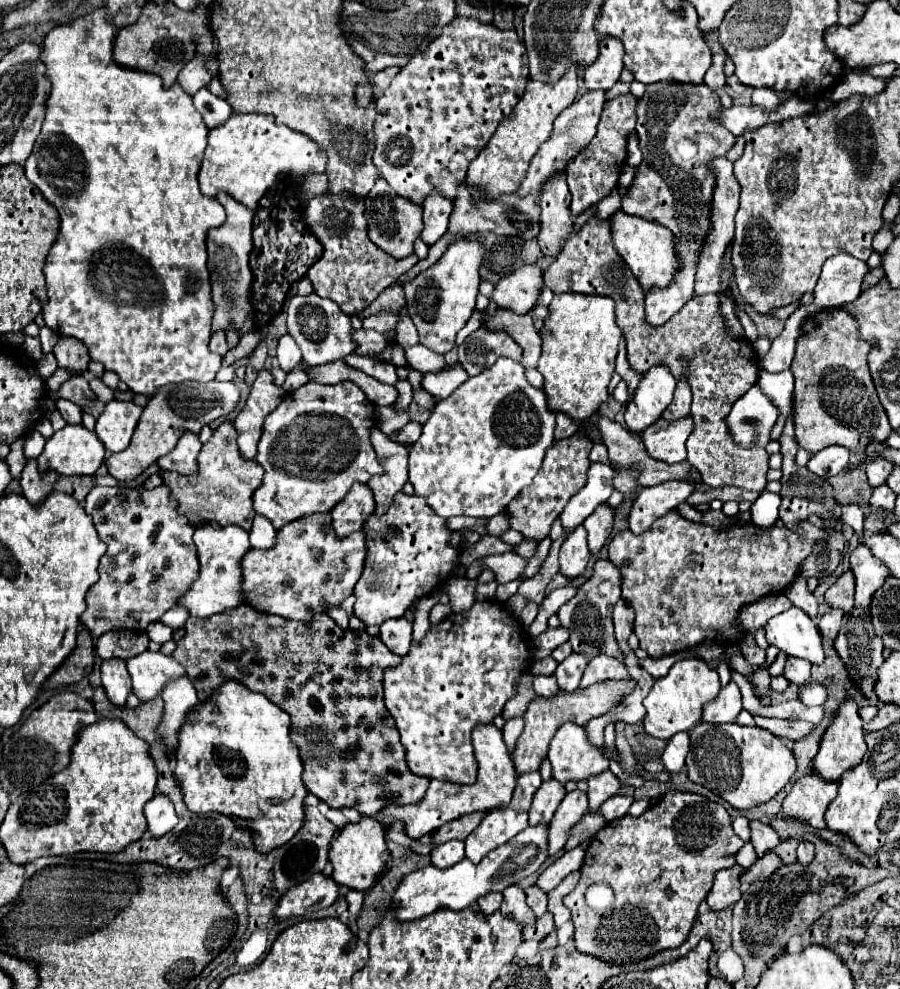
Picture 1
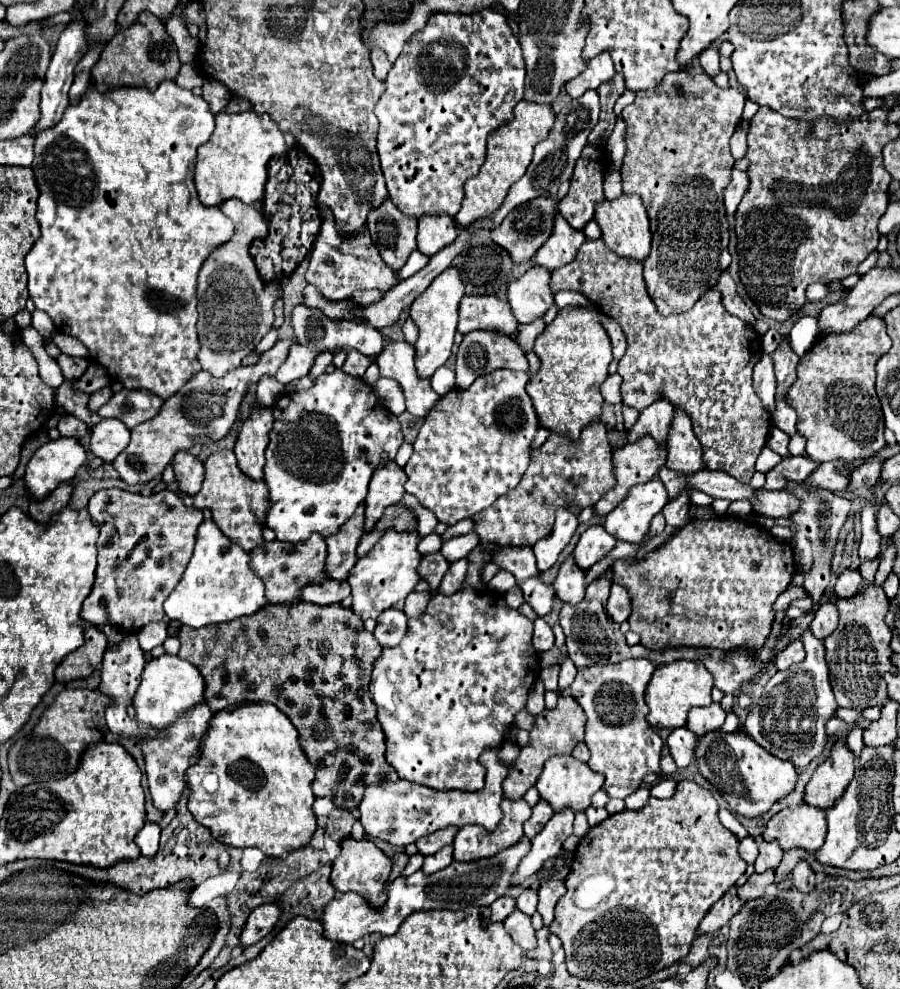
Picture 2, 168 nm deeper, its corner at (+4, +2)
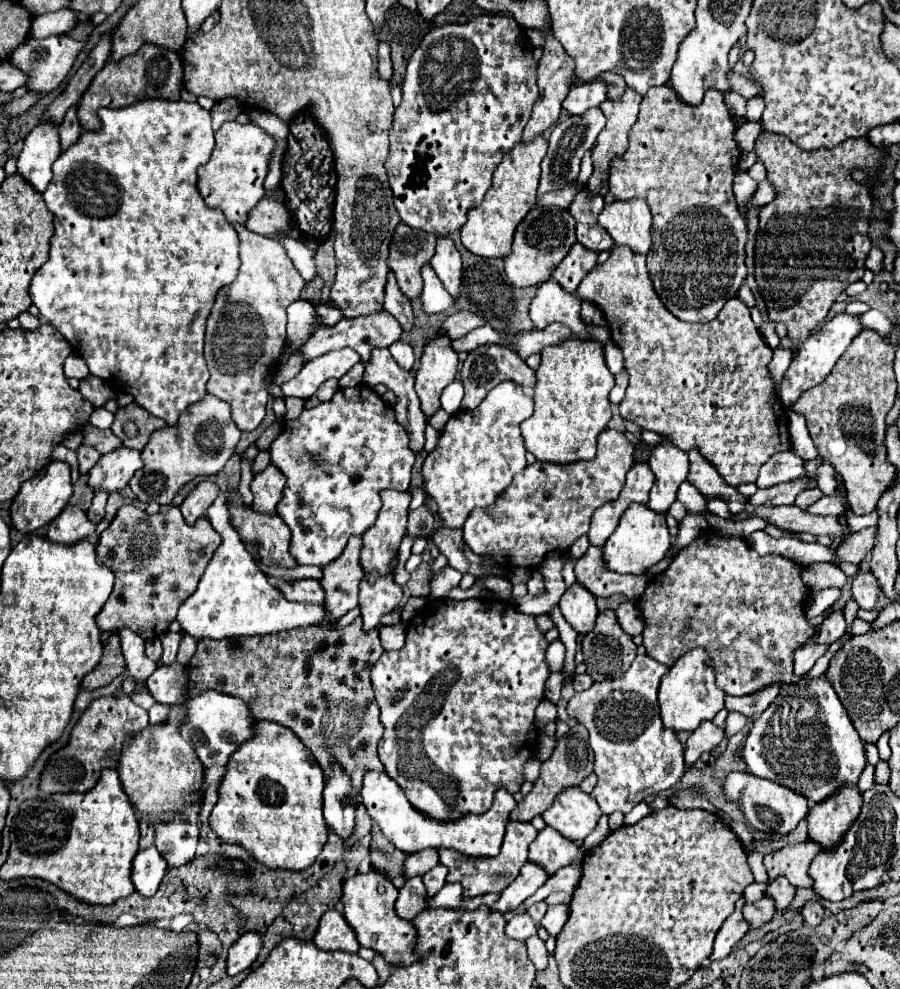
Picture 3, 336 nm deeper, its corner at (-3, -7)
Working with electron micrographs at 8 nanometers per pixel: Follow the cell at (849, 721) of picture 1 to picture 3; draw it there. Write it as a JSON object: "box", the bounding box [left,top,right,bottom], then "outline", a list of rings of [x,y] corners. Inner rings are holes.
{"box":[809,784,861,848],"outline":[[[843,784],[835,796],[829,796],[823,804],[815,804],[809,810],[809,838],[819,842],[821,848],[833,848],[859,816],[861,804],[857,784]]]}

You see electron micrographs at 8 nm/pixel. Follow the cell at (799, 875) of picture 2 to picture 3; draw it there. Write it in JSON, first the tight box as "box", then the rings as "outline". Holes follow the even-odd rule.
{"box":[801,900,825,926],"outline":[[[811,900],[801,908],[801,914],[803,914],[803,920],[807,926],[817,926],[825,916],[825,908],[821,906],[819,900]]]}

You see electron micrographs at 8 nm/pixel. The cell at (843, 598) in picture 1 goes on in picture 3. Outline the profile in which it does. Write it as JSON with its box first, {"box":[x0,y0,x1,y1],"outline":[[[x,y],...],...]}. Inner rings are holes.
{"box":[853,572,879,610],"outline":[[[861,572],[853,580],[853,598],[861,608],[871,610],[877,602],[877,594],[879,594],[879,584],[875,576],[871,576],[871,572]]]}

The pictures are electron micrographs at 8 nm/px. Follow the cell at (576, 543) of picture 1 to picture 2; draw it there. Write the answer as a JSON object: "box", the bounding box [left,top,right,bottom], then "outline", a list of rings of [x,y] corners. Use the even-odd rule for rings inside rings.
{"box":[554,555,586,605],"outline":[[[572,555],[560,565],[558,577],[554,581],[554,589],[556,589],[556,597],[562,603],[576,605],[580,603],[580,599],[584,599],[586,595],[584,573],[576,567],[576,563],[572,563]]]}

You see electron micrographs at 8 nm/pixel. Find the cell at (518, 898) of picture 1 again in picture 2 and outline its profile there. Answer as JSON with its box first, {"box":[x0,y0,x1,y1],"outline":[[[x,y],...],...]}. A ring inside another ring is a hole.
{"box":[504,909,536,951],"outline":[[[516,909],[506,921],[504,921],[506,931],[510,933],[510,937],[524,949],[524,951],[532,951],[536,949],[536,931],[532,929],[530,917],[524,915],[520,909]]]}

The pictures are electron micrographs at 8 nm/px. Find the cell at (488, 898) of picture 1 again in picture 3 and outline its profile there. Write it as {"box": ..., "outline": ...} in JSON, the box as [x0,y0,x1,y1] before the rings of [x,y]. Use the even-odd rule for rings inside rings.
{"box":[505,914,537,942],"outline":[[[515,914],[515,916],[507,922],[505,932],[507,932],[509,938],[515,938],[515,940],[525,942],[529,936],[537,934],[537,924],[535,924],[527,914]]]}

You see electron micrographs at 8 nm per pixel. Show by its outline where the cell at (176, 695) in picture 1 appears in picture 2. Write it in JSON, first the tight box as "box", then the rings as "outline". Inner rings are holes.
{"box":[142,705,212,815],"outline":[[[208,705],[196,707],[196,711],[192,711],[192,715],[188,715],[188,719],[184,719],[184,723],[180,723],[180,727],[172,727],[172,731],[160,729],[160,739],[156,739],[156,743],[148,743],[148,747],[142,747],[152,803],[164,815],[168,811],[176,811],[178,799],[180,799],[182,791],[188,787],[184,775],[186,775],[188,767],[196,765],[200,761],[200,755],[202,755],[200,747],[202,747],[202,739],[208,733],[210,719],[212,719],[212,711]]]}

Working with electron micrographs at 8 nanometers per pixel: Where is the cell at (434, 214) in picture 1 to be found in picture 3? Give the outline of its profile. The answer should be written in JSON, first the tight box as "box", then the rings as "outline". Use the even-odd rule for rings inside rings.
{"box":[431,236,461,298],"outline":[[[447,236],[437,238],[435,256],[431,258],[431,266],[439,280],[443,282],[445,290],[455,298],[459,294],[461,284],[461,254],[455,248],[455,242]]]}

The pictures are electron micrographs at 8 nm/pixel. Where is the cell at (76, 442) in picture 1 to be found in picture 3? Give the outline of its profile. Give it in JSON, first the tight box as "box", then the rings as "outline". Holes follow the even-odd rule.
{"box":[11,460,73,532],"outline":[[[55,460],[47,466],[43,466],[31,480],[25,480],[21,484],[21,490],[11,504],[11,516],[13,516],[11,524],[21,532],[33,532],[33,530],[49,524],[51,520],[55,520],[61,514],[61,510],[65,508],[65,504],[69,502],[71,494],[73,494],[73,484],[71,484],[69,464]]]}

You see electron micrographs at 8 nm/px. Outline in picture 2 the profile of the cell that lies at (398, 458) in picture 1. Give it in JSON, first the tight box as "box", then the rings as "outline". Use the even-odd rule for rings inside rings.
{"box":[364,463,406,531],"outline":[[[388,463],[388,467],[380,467],[380,471],[372,475],[370,491],[364,501],[366,505],[364,529],[366,531],[372,531],[372,527],[378,523],[386,507],[398,503],[404,497],[406,493],[404,483],[406,483],[406,475],[396,463]]]}

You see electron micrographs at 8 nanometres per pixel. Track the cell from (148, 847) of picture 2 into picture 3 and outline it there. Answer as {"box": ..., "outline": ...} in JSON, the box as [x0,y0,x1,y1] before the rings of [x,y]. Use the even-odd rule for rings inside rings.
{"box":[131,846,167,896],"outline":[[[155,846],[139,850],[133,858],[133,872],[131,880],[135,884],[135,890],[143,896],[153,896],[167,872],[167,864],[163,864],[163,856],[159,856],[159,850]]]}

